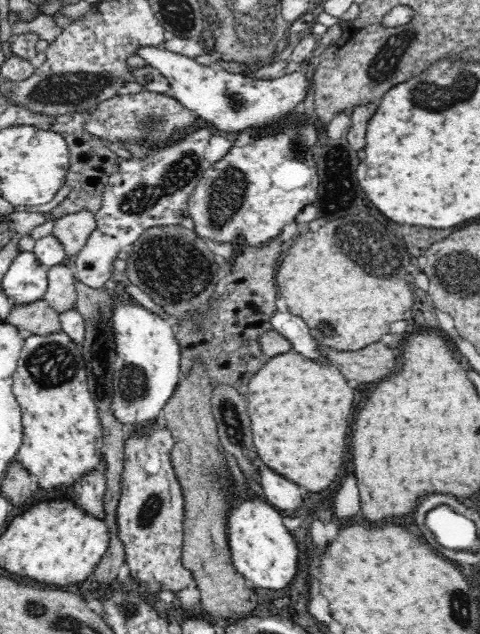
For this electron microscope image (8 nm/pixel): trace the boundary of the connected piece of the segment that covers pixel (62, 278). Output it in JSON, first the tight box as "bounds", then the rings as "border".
{"bounds":[44,263,76,313],"border":[[[59,263],[48,269],[48,288],[44,300],[58,313],[76,306],[75,276],[71,267]]]}

